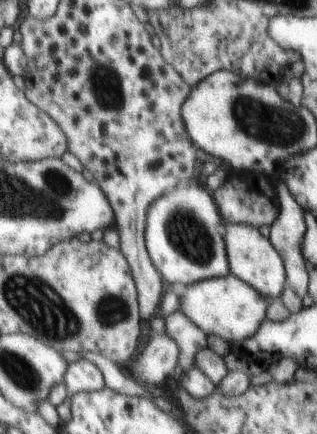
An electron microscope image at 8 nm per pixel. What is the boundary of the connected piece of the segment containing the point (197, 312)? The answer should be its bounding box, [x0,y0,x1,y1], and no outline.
[182,276,269,344]

